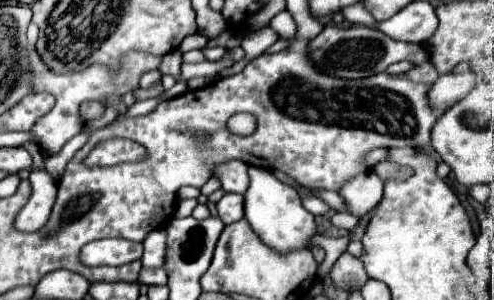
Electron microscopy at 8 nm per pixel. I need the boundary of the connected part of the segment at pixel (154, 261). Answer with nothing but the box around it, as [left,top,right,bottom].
[142,229,166,269]

